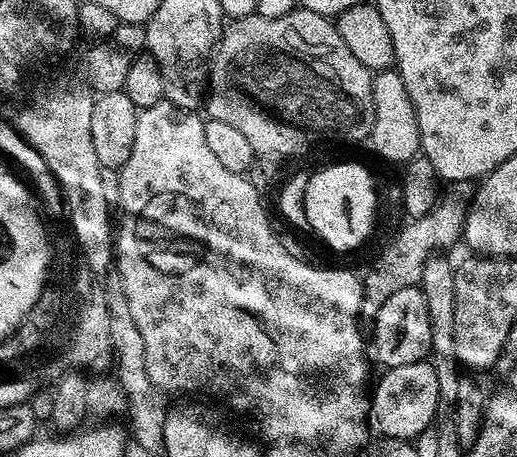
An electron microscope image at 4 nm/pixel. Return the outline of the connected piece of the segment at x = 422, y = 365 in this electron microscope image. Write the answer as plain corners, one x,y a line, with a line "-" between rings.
422,361
411,365
388,368
385,376
371,391
371,415
377,418
377,427
389,441
413,441
419,433
430,430
437,417
439,380
435,377
432,362

